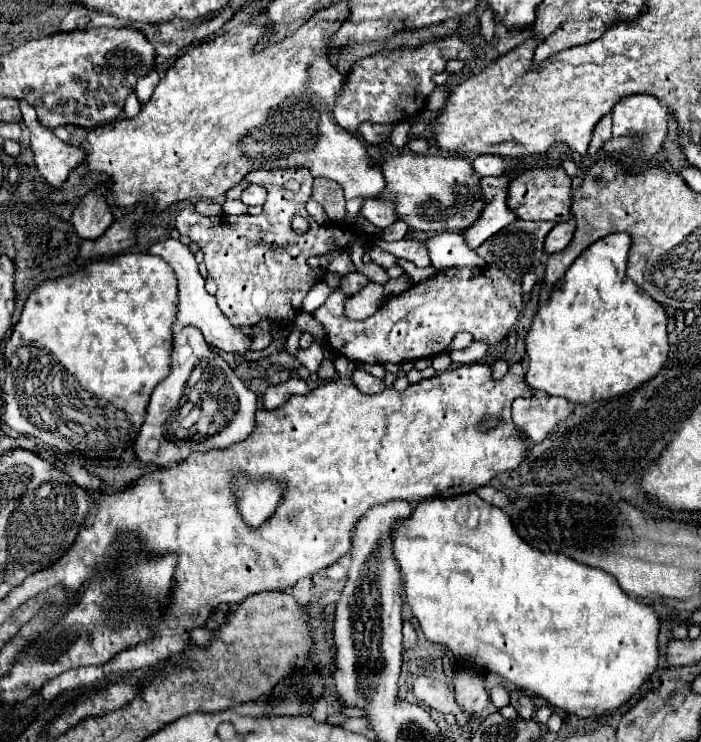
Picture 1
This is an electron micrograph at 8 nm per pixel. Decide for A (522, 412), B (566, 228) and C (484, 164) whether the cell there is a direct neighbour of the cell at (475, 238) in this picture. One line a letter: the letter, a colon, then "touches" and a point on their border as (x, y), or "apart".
A: apart
B: apart
C: touches (493, 176)

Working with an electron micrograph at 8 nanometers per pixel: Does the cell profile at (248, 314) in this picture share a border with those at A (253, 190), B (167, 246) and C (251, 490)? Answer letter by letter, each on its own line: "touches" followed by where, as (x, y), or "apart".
A: touches (265, 189)
B: touches (225, 314)
C: apart

